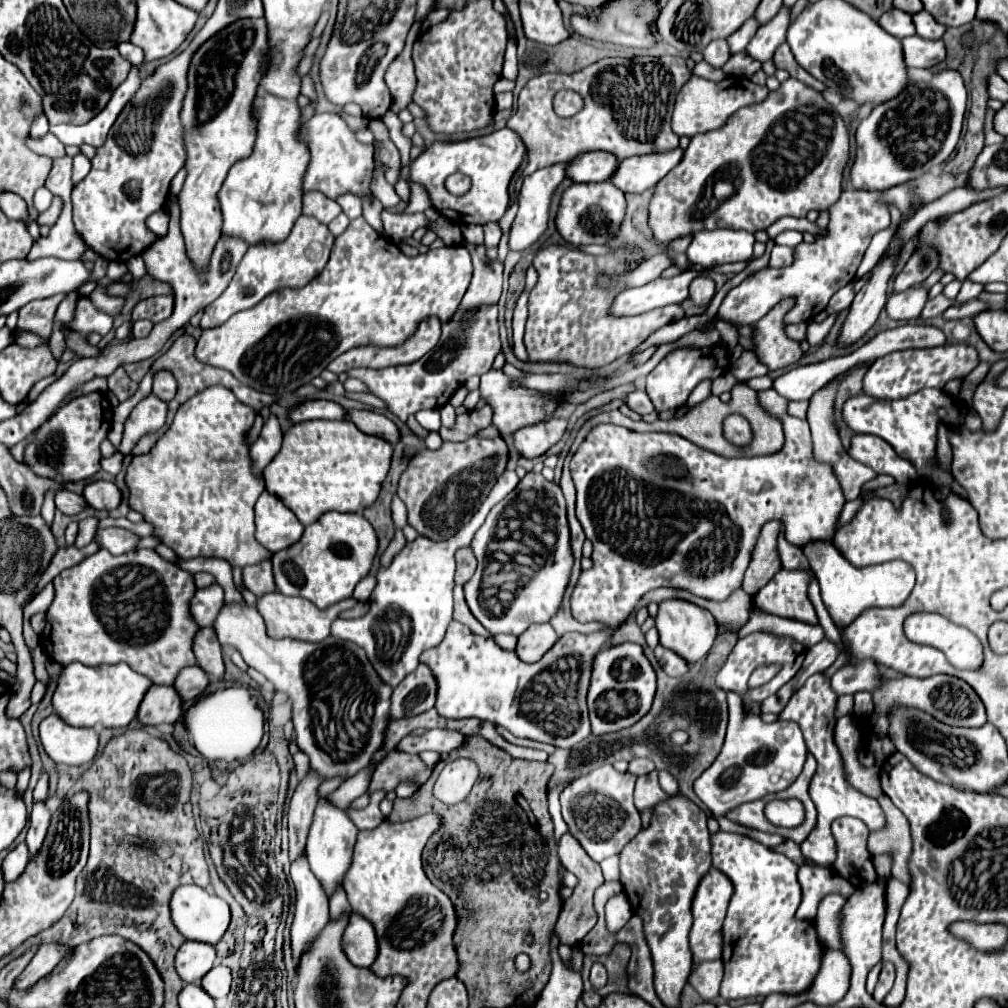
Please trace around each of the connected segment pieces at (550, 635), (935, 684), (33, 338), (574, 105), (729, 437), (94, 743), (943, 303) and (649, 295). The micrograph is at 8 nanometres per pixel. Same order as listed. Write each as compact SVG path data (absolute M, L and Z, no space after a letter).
M542 623L542 625L530 625L520 637L518 637L518 645L516 645L516 655L522 661L534 663L540 661L542 655L558 641L556 631L552 629L552 625Z
M888 675L884 685L880 685L876 689L876 693L872 693L872 695L874 695L874 705L878 707L878 711L886 711L884 707L892 707L892 705L906 705L906 707L922 709L946 725L982 727L986 723L984 705L980 701L980 697L976 695L976 691L968 683L964 683L962 679L956 679L950 675L932 675L928 679L890 677Z
M16 331L16 343L22 347L36 347L36 345L44 345L46 341L40 339L34 333L26 333L26 331Z
M558 91L554 97L554 111L560 117L572 117L582 109L582 97L574 91Z
M732 415L724 421L724 437L728 443L742 447L746 441L750 441L750 423L744 417Z
M48 715L40 723L40 741L54 763L86 765L98 751L98 733L66 725L58 715Z
M940 293L938 297L928 299L928 303L926 303L924 311L922 311L922 317L924 317L924 319L938 317L938 315L942 315L950 305L954 305L954 299L948 299L948 297L944 297L944 295Z
M686 271L672 279L658 277L642 287L628 289L620 293L612 305L614 315L638 315L672 303L682 303L688 299L688 285L698 275L698 271Z

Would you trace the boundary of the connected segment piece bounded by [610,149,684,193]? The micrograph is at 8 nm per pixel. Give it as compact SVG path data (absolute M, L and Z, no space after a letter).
M674 149L666 153L622 159L614 171L614 177L610 177L610 183L614 183L624 193L642 193L666 177L666 173L670 173L680 163L682 155L682 149Z

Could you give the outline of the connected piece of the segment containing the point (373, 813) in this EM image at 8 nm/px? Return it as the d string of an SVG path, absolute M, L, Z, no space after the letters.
M348 807L346 813L350 813L350 819L354 821L354 825L362 829L376 829L384 821L384 815L378 807L366 807L366 809Z

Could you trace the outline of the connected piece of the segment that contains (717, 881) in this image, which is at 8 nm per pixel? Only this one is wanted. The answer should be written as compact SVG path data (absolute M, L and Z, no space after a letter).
M714 867L702 877L702 881L694 893L694 899L692 899L694 923L692 923L692 931L690 931L690 949L692 949L696 963L722 957L722 921L724 921L732 891L734 891L732 881Z

